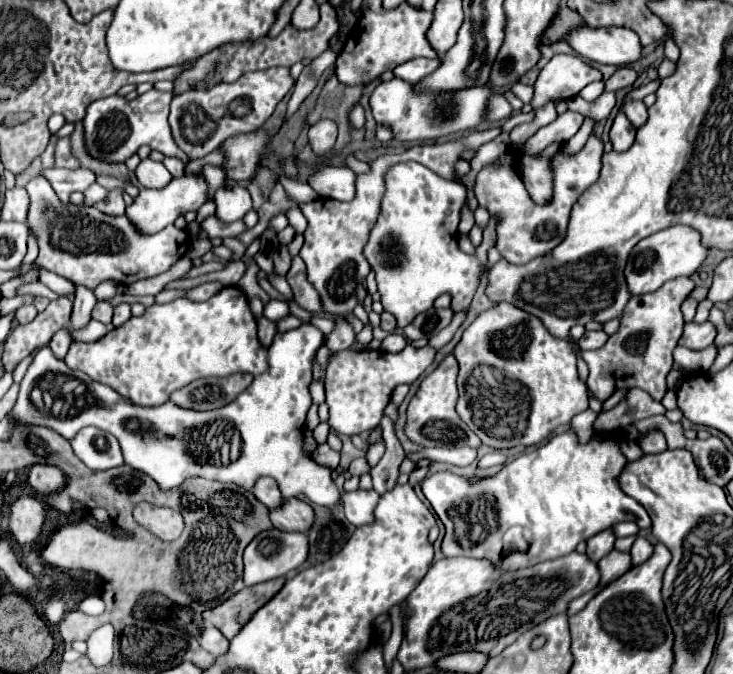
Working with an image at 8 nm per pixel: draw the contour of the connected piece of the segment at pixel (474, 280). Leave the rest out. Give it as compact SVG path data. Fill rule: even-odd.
M416 161L390 167L380 219L370 231L364 255L376 273L384 311L396 315L398 327L412 323L412 319L430 309L434 299L442 293L452 295L454 311L462 311L470 305L480 285L482 267L488 265L486 255L496 243L496 227L500 219L498 215L490 215L482 243L472 255L462 253L458 249L458 221L464 197L466 189L460 183L442 179Z

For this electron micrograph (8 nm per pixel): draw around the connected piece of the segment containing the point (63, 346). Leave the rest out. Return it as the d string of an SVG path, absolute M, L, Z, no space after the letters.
M60 329L60 331L56 331L56 333L54 333L54 337L50 339L48 347L54 351L54 355L56 355L58 359L64 359L64 355L66 355L66 351L68 351L70 343L72 343L70 329Z

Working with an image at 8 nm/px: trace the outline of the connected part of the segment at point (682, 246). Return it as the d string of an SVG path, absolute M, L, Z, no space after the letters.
M674 225L642 239L632 249L632 255L624 269L632 295L652 293L658 287L662 287L666 281L676 279L676 277L690 277L704 263L704 259L708 257L708 251L710 249L702 243L700 233L692 231L692 227L686 227L686 225Z

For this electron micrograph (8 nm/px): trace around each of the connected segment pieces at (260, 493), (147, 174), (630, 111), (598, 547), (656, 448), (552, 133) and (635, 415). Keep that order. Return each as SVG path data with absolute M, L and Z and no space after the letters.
M258 479L256 481L256 487L252 489L252 493L256 495L256 499L260 499L260 503L264 503L268 509L276 509L276 507L282 507L284 503L284 497L278 489L278 483L274 479Z
M142 159L134 175L138 179L138 185L144 189L164 189L172 181L168 169L162 163L156 163L152 159Z
M624 101L622 109L624 109L624 113L626 113L628 119L630 119L630 123L632 123L636 129L642 127L642 125L648 121L648 109L646 109L646 105L644 105L642 101Z
M610 529L600 531L598 535L590 537L588 539L588 549L586 549L588 559L594 561L594 563L598 563L604 555L608 555L614 549L614 541L616 541L616 537L614 537L614 533Z
M652 431L652 433L646 433L646 437L640 441L640 447L644 449L644 453L658 455L658 453L662 453L662 451L668 449L668 443L666 443L666 439L664 439L662 433Z
M574 111L558 115L554 123L538 129L538 133L526 141L526 153L536 155L550 143L566 143L580 129L582 121L584 117L578 117L578 113Z
M632 389L628 393L628 397L622 403L618 403L614 409L600 413L594 425L598 429L614 433L622 427L628 427L630 423L634 423L638 419L650 417L650 415L656 415L656 413L666 413L662 403L654 401L646 391Z

